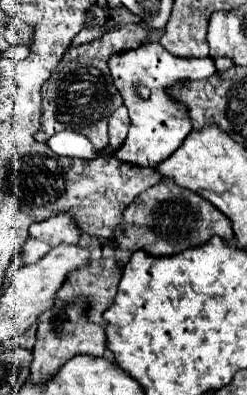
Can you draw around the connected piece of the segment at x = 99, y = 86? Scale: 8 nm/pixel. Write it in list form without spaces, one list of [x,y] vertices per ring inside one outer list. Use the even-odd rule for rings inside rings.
[[[127,24],[119,30],[111,30],[103,34],[99,40],[83,44],[81,56],[73,56],[71,48],[63,54],[59,66],[51,72],[51,78],[43,84],[43,126],[39,130],[39,142],[47,142],[59,130],[73,130],[85,134],[97,150],[105,150],[109,144],[107,136],[107,120],[109,116],[123,104],[121,94],[117,92],[111,72],[107,68],[107,60],[113,52],[139,48],[147,42],[149,30],[139,24]]]

